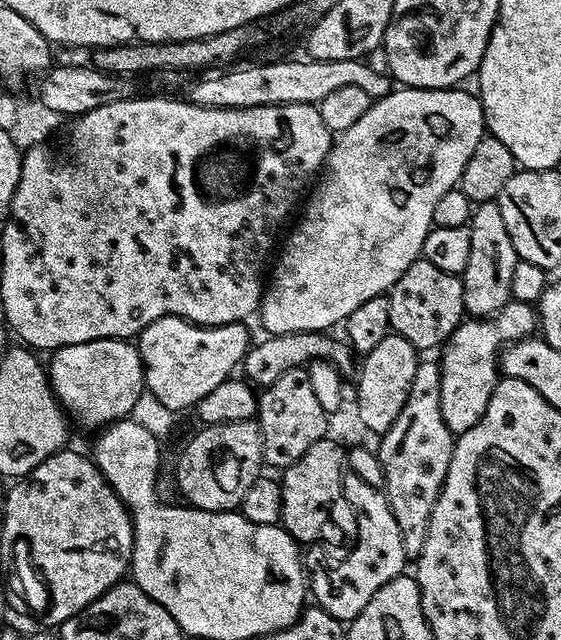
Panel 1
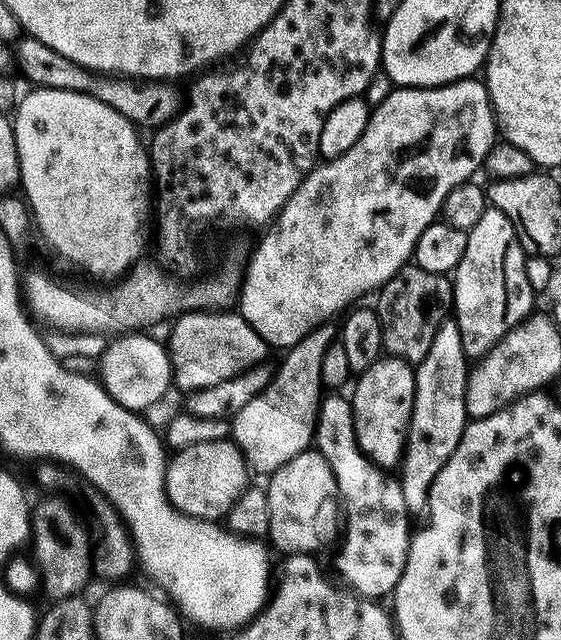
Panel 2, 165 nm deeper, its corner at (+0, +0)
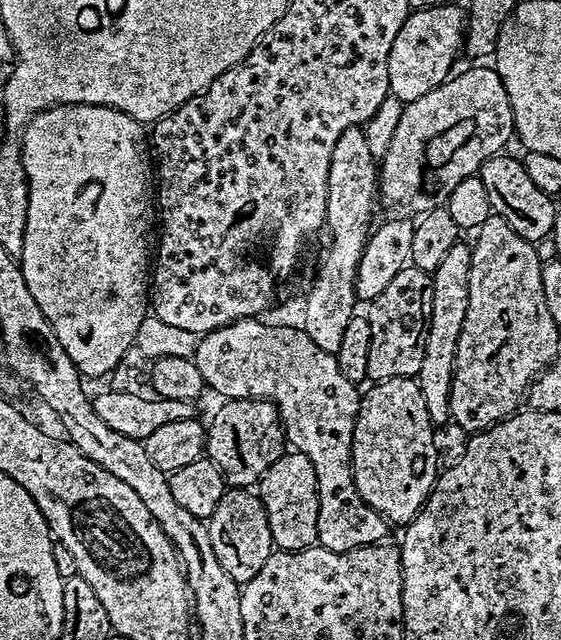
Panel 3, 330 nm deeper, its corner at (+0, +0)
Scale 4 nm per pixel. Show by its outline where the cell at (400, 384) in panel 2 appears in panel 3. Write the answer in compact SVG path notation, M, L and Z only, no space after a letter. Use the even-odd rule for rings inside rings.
M415 379L381 380L371 387L368 393L363 393L354 422L352 477L365 504L380 513L389 525L406 526L420 513L432 493L432 487L436 485L438 467L436 468L436 436L432 433L434 425L426 410L426 398L422 398L422 390Z

